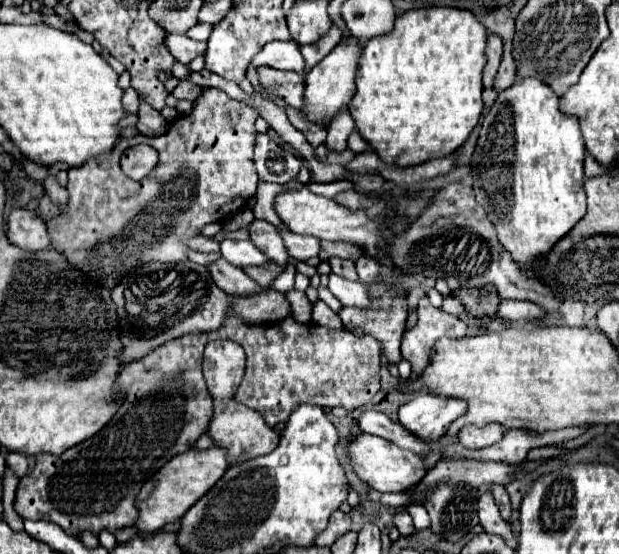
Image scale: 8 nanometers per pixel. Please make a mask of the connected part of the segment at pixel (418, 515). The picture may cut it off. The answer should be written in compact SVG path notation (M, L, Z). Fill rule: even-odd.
M410 505L407 508L409 514L413 518L415 528L417 530L425 530L431 526L431 521L425 507L422 505Z

